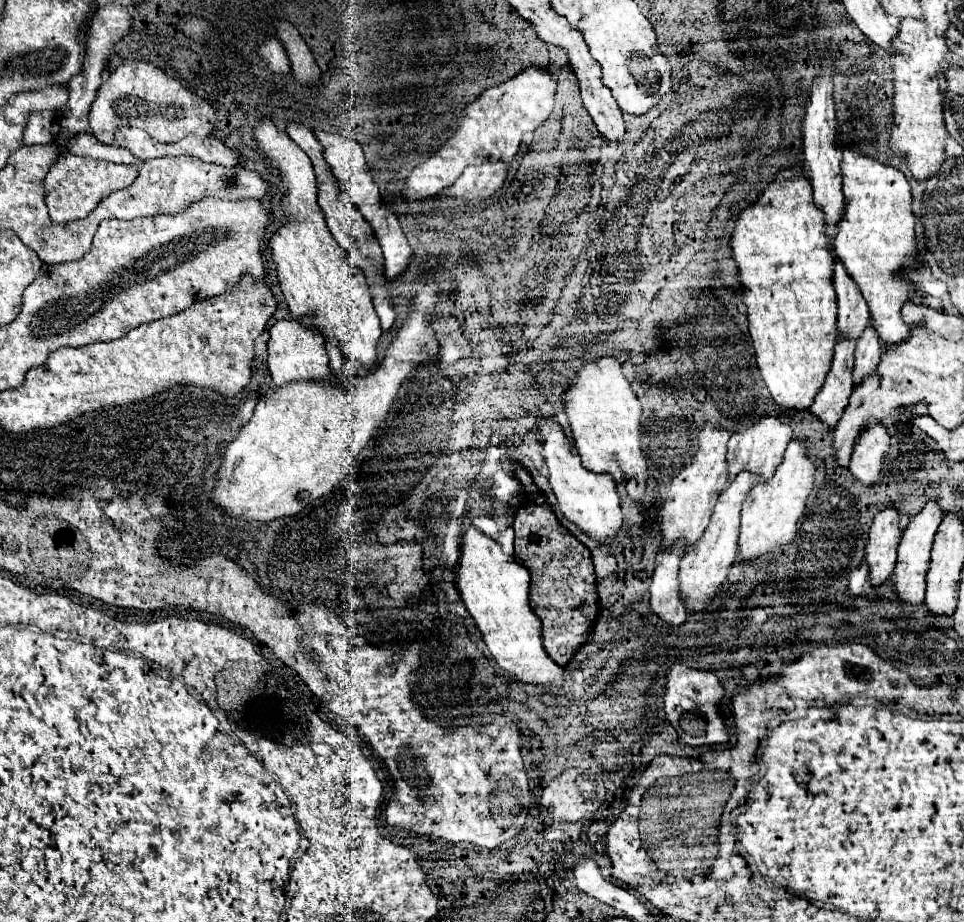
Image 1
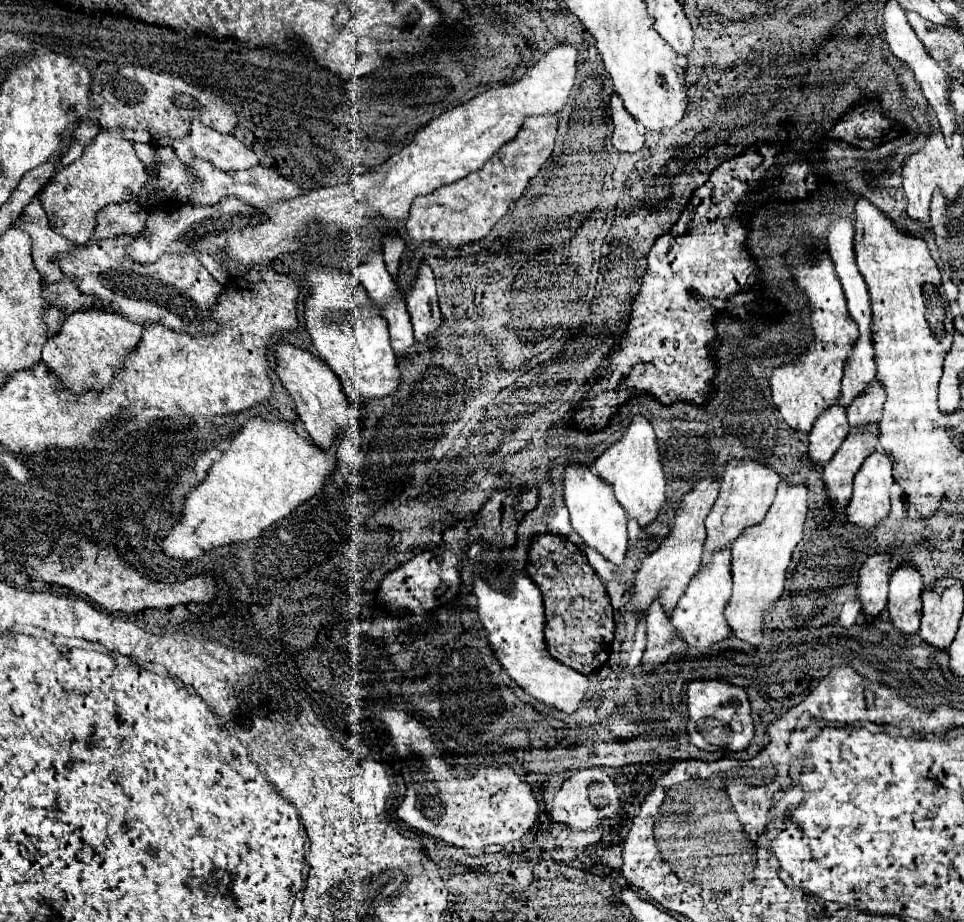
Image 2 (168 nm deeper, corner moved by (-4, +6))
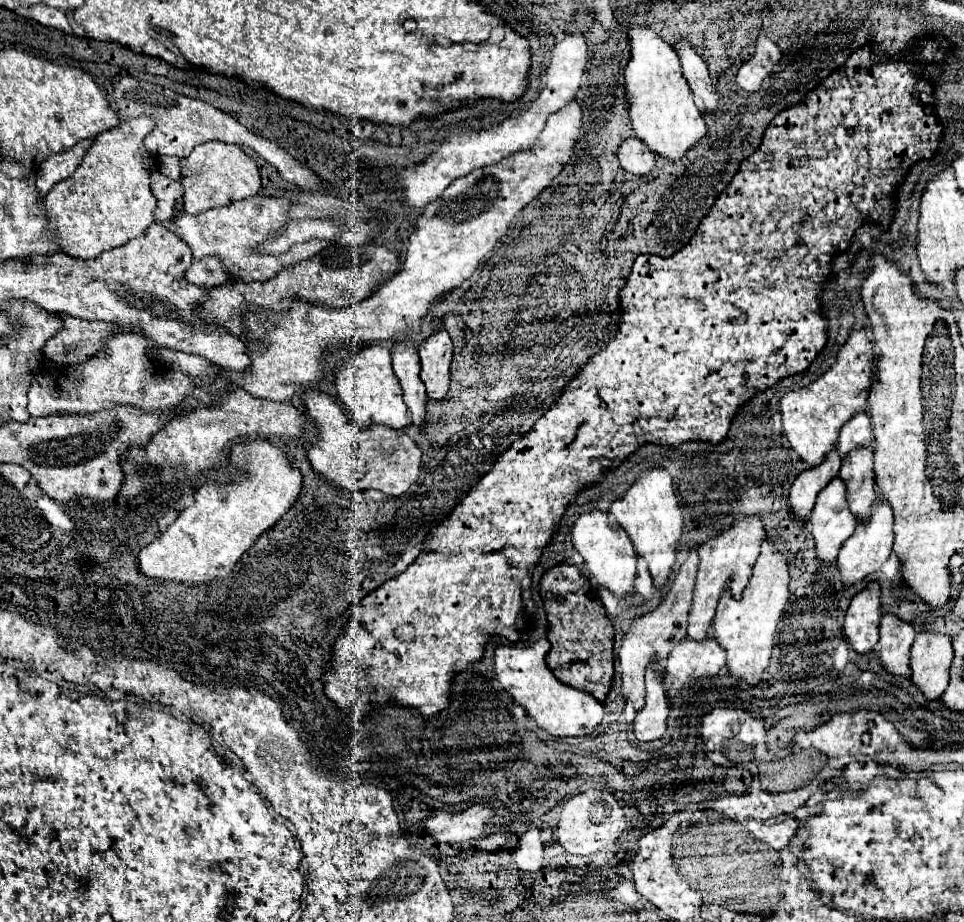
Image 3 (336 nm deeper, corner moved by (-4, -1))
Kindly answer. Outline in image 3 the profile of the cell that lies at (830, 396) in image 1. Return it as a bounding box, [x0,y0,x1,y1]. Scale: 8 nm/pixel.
[788,447,840,519]

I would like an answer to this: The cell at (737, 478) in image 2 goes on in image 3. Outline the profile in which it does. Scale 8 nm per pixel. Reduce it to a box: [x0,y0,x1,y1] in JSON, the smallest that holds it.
[688,515,766,639]

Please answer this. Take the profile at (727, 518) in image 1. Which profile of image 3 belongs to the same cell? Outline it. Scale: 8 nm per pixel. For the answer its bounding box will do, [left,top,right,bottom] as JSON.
[666,633,726,697]

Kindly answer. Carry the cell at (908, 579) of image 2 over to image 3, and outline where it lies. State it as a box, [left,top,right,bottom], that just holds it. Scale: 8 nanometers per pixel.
[878,613,916,677]

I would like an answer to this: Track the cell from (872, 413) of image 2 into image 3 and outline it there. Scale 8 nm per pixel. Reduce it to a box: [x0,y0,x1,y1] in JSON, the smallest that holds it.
[840,447,876,519]

